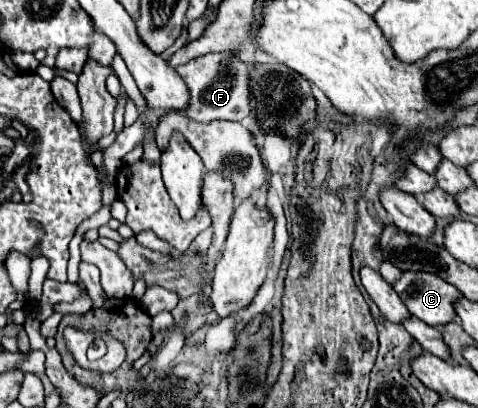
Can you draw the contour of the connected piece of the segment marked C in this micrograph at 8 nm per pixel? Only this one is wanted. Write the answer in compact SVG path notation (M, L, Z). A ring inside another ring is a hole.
M404 272L394 284L394 290L410 314L430 326L446 326L456 320L454 304L462 298L460 290L450 282L444 282L438 274Z

